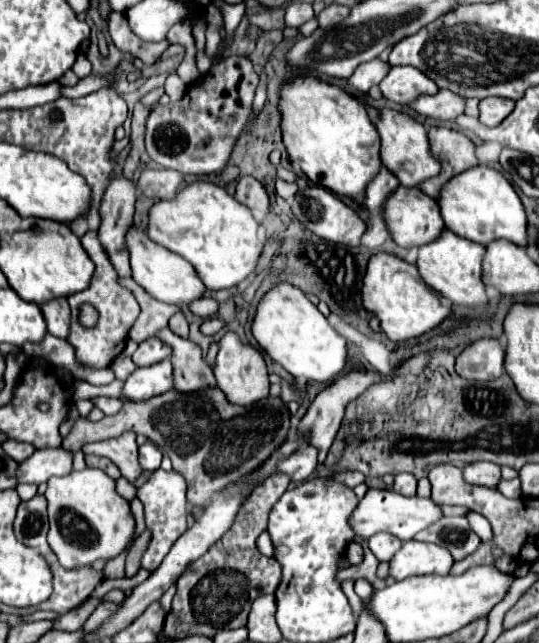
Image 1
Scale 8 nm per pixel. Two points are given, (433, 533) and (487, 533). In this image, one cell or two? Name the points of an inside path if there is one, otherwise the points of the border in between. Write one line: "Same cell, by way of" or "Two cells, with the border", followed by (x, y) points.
Two cells, with the border (466, 517), (466, 519), (469, 521), (470, 527), (473, 529), (473, 532), (475, 532), (475, 534), (477, 534), (477, 536), (481, 538), (482, 542)

